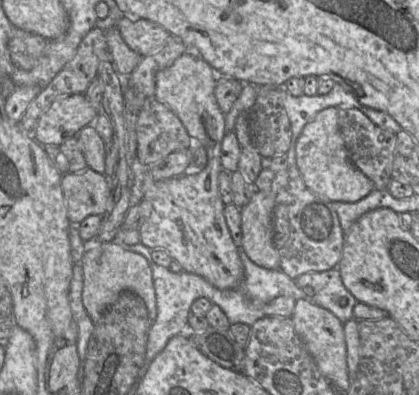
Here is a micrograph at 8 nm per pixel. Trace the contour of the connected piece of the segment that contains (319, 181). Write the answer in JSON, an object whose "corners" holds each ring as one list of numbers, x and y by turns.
{"corners":[[328,107,307,123,296,143,296,162,305,185,331,202,357,202,374,190,373,182,351,162,338,123,339,109]]}

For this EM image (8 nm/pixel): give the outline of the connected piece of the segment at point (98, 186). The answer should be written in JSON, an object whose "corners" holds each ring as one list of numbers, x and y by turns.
{"corners":[[89,167,78,173,62,174,61,187,68,219,74,225,79,225,89,215,103,216,109,207,111,180]]}

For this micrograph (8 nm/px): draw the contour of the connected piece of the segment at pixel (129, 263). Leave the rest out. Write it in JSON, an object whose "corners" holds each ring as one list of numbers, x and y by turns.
{"corners":[[88,242,80,265,83,269,82,302,94,324,105,311,126,290,138,294,145,302,149,320,156,319,156,294,153,284,152,270,146,258,141,254,128,251,113,242]]}

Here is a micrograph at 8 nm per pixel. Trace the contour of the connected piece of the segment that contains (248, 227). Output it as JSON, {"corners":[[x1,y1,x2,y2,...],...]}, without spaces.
{"corners":[[258,190,241,211,242,247,256,265,280,269,280,259,273,241,273,195]]}

